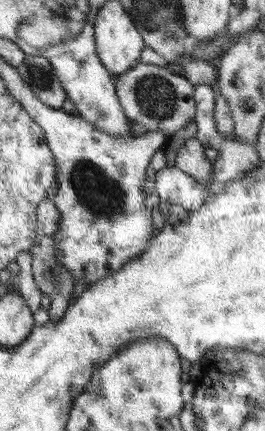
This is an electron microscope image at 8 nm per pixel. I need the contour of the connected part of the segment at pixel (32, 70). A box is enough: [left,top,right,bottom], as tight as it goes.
[16,53,68,109]

